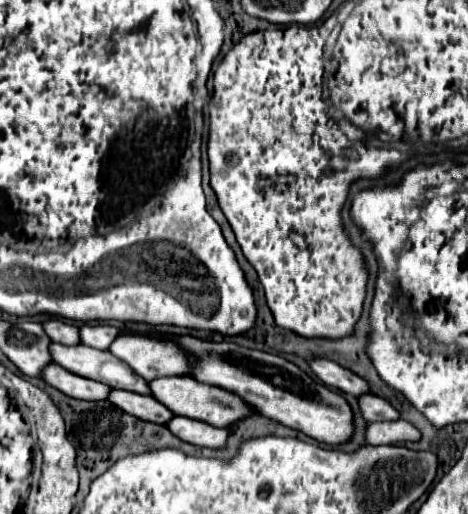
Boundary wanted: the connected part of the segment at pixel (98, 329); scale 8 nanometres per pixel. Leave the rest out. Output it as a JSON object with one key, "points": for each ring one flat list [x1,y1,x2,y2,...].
{"points":[[83,324,79,328,79,336,81,336,81,344,87,344,91,348,99,348,99,350,107,350,109,342,113,342,113,338,119,336,119,328,109,326,109,324]]}

